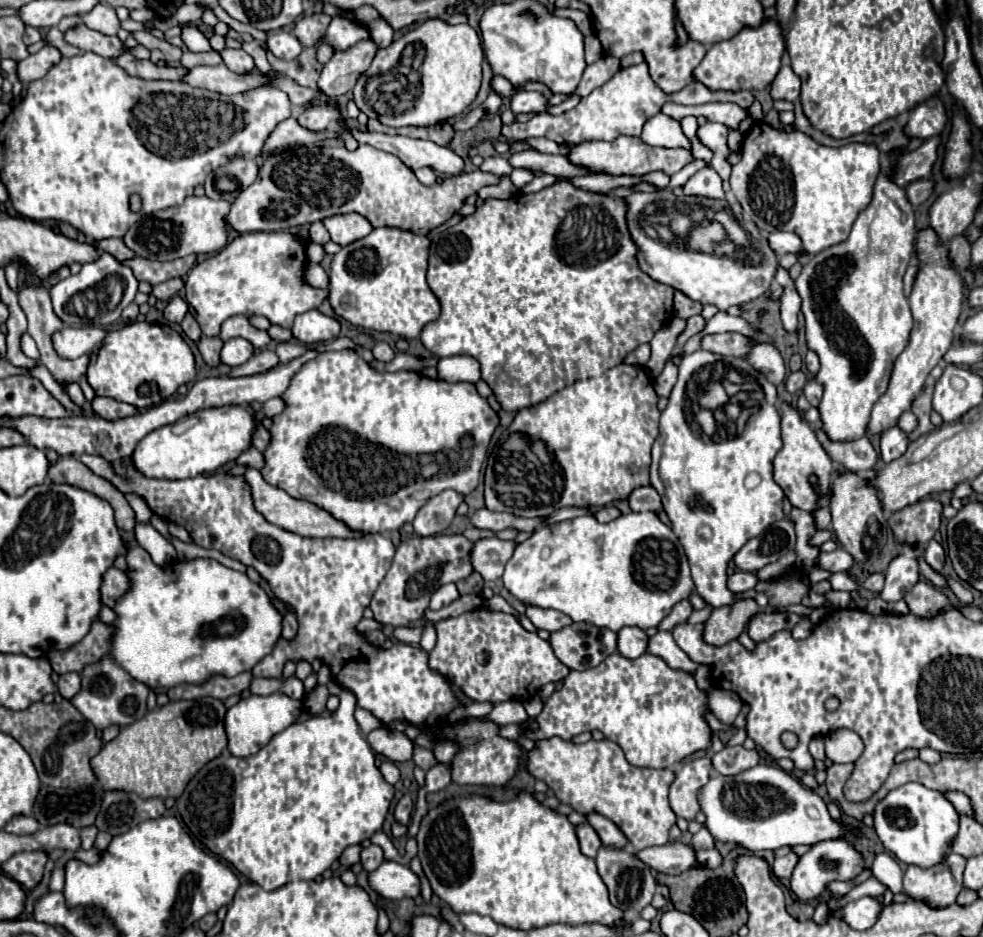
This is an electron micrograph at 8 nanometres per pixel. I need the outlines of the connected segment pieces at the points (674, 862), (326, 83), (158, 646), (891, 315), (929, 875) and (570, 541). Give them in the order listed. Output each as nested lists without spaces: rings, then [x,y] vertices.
[[[680,841],[660,845],[660,847],[648,847],[636,855],[654,871],[668,873],[668,875],[680,875],[698,863],[696,851]]]
[[[372,39],[360,41],[348,51],[334,53],[332,59],[322,67],[318,89],[328,97],[340,97],[356,85],[356,79],[370,67],[376,55],[376,45]]]
[[[130,541],[126,545],[126,565],[130,587],[114,605],[116,619],[112,623],[114,633],[110,637],[110,651],[122,669],[152,689],[170,689],[182,683],[200,685],[214,675],[234,677],[242,671],[250,671],[274,649],[282,635],[282,615],[272,607],[270,597],[260,589],[260,585],[250,581],[246,573],[228,569],[216,559],[176,561],[158,567],[146,549],[136,541]]]
[[[890,167],[880,171],[880,177],[874,185],[874,197],[854,221],[848,239],[816,253],[810,263],[802,267],[802,273],[794,281],[802,299],[808,349],[820,357],[820,371],[814,379],[824,389],[818,411],[822,431],[830,441],[856,441],[866,435],[872,405],[880,399],[880,395],[884,395],[884,389],[888,389],[892,361],[896,361],[906,347],[912,329],[908,299],[902,293],[902,277],[914,249],[914,209],[908,203],[904,189],[890,181],[890,175]]]
[[[948,853],[944,863],[930,869],[910,865],[904,873],[904,893],[914,901],[932,905],[932,909],[954,905],[962,889],[964,865],[966,859],[956,853]]]
[[[652,511],[620,515],[610,523],[598,523],[594,515],[582,515],[570,521],[540,527],[530,539],[518,543],[514,555],[506,563],[502,581],[504,587],[524,605],[556,609],[572,621],[592,623],[610,631],[620,631],[626,625],[634,625],[644,631],[656,627],[668,611],[678,601],[688,599],[694,589],[690,565],[678,537]]]

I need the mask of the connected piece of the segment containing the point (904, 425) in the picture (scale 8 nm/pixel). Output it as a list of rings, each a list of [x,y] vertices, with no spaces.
[[[908,411],[908,413],[904,413],[904,415],[900,417],[900,423],[898,423],[898,427],[900,427],[900,429],[904,429],[906,433],[910,433],[910,431],[914,431],[914,429],[918,427],[918,419],[916,419],[916,415],[914,415],[912,411]]]

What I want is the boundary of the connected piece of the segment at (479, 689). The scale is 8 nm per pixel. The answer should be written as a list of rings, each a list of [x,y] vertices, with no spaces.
[[[478,607],[458,617],[442,621],[426,621],[416,627],[398,627],[393,632],[400,642],[420,640],[423,627],[432,625],[438,635],[438,643],[430,653],[430,667],[442,673],[448,681],[462,687],[462,691],[474,701],[500,703],[508,699],[528,701],[546,683],[562,681],[570,669],[560,663],[548,641],[536,633],[528,633],[512,615]]]

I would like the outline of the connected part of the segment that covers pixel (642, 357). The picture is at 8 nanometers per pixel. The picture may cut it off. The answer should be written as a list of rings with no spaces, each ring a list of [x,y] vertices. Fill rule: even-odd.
[[[641,344],[634,352],[627,355],[624,359],[624,363],[630,365],[640,365],[644,366],[650,359],[651,347],[650,344]]]

